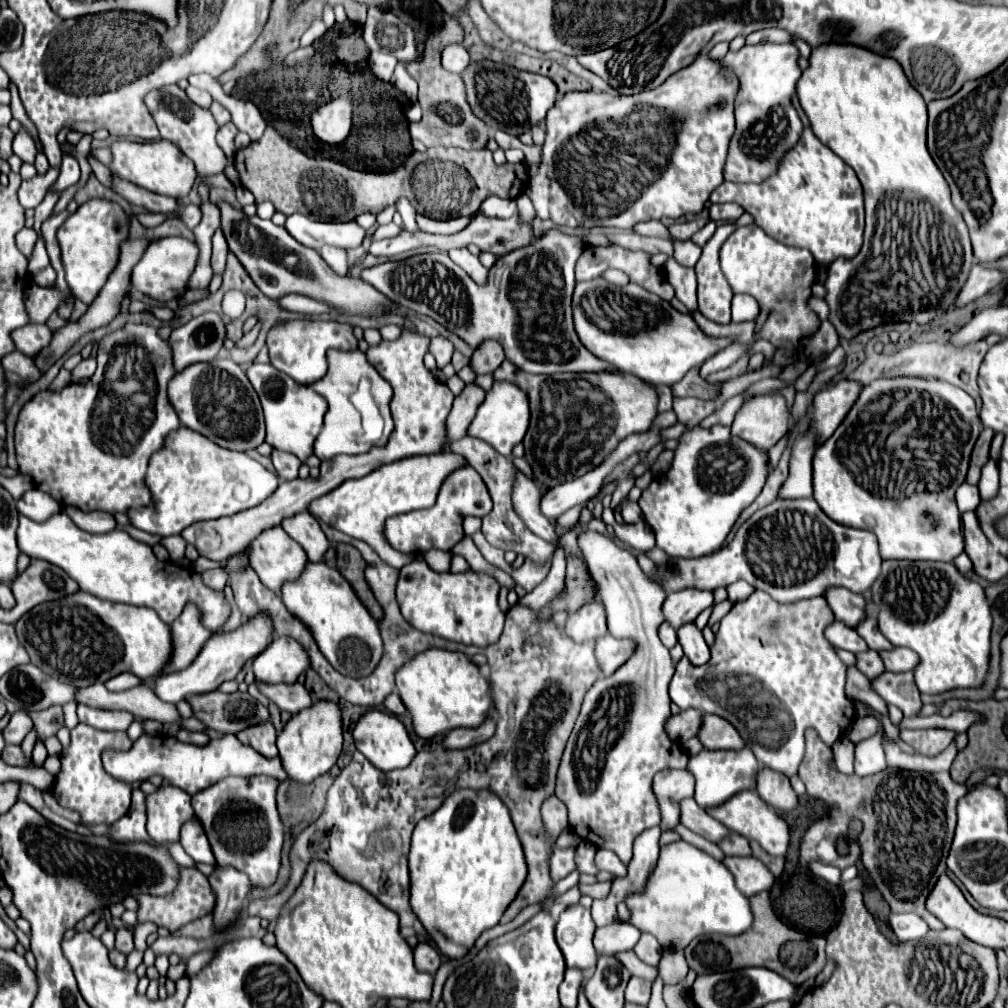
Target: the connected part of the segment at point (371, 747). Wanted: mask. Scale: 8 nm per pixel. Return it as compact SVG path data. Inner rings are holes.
M368 710L360 716L360 720L356 722L354 730L352 730L352 736L354 736L354 744L356 748L380 770L388 772L388 770L394 770L394 768L404 768L412 762L414 754L416 754L416 748L404 728L404 724L394 716L394 714L386 714L382 710Z

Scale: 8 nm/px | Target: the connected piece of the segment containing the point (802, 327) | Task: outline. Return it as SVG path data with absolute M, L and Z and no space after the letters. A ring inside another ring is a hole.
M748 224L728 236L720 250L720 266L734 294L750 294L760 304L760 312L768 312L756 340L764 338L778 348L788 348L798 346L802 338L814 336L820 328L820 318L808 306L816 276L814 258L808 250L788 248L764 234L756 224Z

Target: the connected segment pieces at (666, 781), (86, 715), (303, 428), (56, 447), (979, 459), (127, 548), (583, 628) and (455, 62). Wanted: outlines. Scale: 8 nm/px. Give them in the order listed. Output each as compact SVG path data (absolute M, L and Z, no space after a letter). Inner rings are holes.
M664 770L654 776L654 794L658 796L662 810L662 830L670 830L680 822L678 802L682 798L694 796L694 780L692 774L684 770Z
M78 704L78 718L80 722L98 730L122 730L122 732L126 732L128 726L136 720L130 712L124 710L96 710L86 704Z
M254 362L246 370L246 376L262 402L262 410L266 416L266 442L272 448L290 452L304 462L308 456L314 454L312 452L314 440L322 428L322 420L328 410L326 400L318 392L314 392L310 386L296 384L290 376L286 376L284 372L278 372L272 364Z
M126 324L122 326L120 330L104 336L100 340L100 348L98 348L98 370L96 374L92 376L92 380L88 380L86 384L68 384L64 390L60 392L40 392L36 394L28 404L24 404L24 408L20 410L20 416L18 416L18 422L16 422L16 460L18 460L18 466L20 466L20 472L22 474L28 474L32 480L34 480L34 486L40 488L42 492L50 492L50 496L60 502L62 506L76 506L80 508L82 512L94 512L94 510L102 510L102 512L110 512L110 514L116 514L116 512L128 512L132 506L144 506L148 504L150 500L150 492L148 492L148 486L144 484L144 476L146 476L146 466L148 466L148 460L154 452L158 452L162 446L164 446L164 438L176 430L180 426L180 420L176 416L176 412L172 410L170 402L168 402L168 396L166 396L166 386L170 382L170 378L176 374L174 366L172 366L172 354L170 354L170 346L166 340L158 338L158 332L156 328L152 326L144 326L144 324ZM98 396L110 396L114 404L114 414L118 414L122 418L122 424L118 426L110 426L108 420L98 420Z
M984 428L979 435L971 454L972 456L966 477L968 484L978 484L982 466L984 466L990 458L990 444L994 435L994 430L990 428Z
M64 512L54 514L46 522L34 522L26 516L20 516L18 548L30 558L40 558L60 566L70 578L78 582L80 590L90 592L102 600L152 608L166 624L172 624L186 604L196 604L200 608L204 626L212 634L220 632L230 616L230 604L224 592L208 588L202 582L202 576L188 566L184 568L174 562L164 564L156 560L148 544L134 540L124 530L88 534L80 530Z
M594 600L590 604L586 604L584 608L580 608L578 612L570 614L566 620L566 634L574 640L574 642L590 642L598 636L608 634L606 628L606 616L604 616L604 606L600 600Z
M448 44L442 48L442 66L450 72L462 74L470 62L470 56L462 44Z

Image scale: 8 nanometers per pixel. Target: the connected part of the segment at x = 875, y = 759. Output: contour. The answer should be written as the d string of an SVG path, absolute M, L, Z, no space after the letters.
M880 736L866 738L856 744L854 748L854 774L858 776L870 776L876 772L882 772L886 768L884 748L880 742Z

